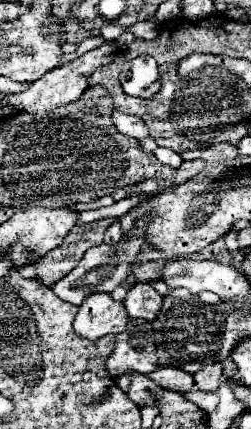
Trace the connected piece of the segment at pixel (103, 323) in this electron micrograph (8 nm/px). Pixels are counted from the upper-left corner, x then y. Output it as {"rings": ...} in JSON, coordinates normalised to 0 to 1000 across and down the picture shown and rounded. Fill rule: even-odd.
{"rings":[[[382,683],[335,697],[295,744],[295,772],[351,795],[382,795],[438,776],[486,776],[518,739],[494,706],[454,702],[430,683]]]}

